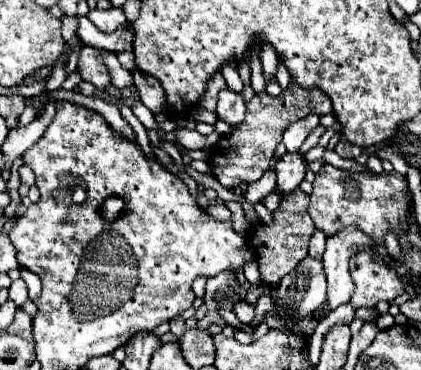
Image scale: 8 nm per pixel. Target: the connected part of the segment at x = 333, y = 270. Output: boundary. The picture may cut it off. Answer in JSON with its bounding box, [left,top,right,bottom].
[323,227,387,309]

